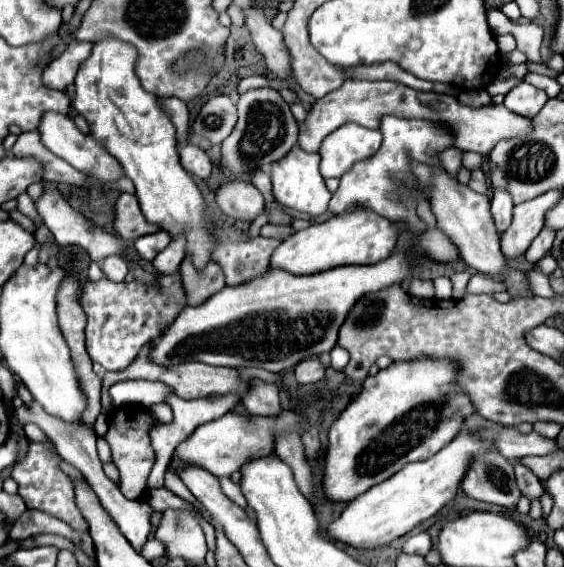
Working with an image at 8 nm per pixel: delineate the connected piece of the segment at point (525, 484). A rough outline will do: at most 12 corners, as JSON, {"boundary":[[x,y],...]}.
{"boundary":[[516,463],[520,493],[530,501],[544,493],[540,479]]}

